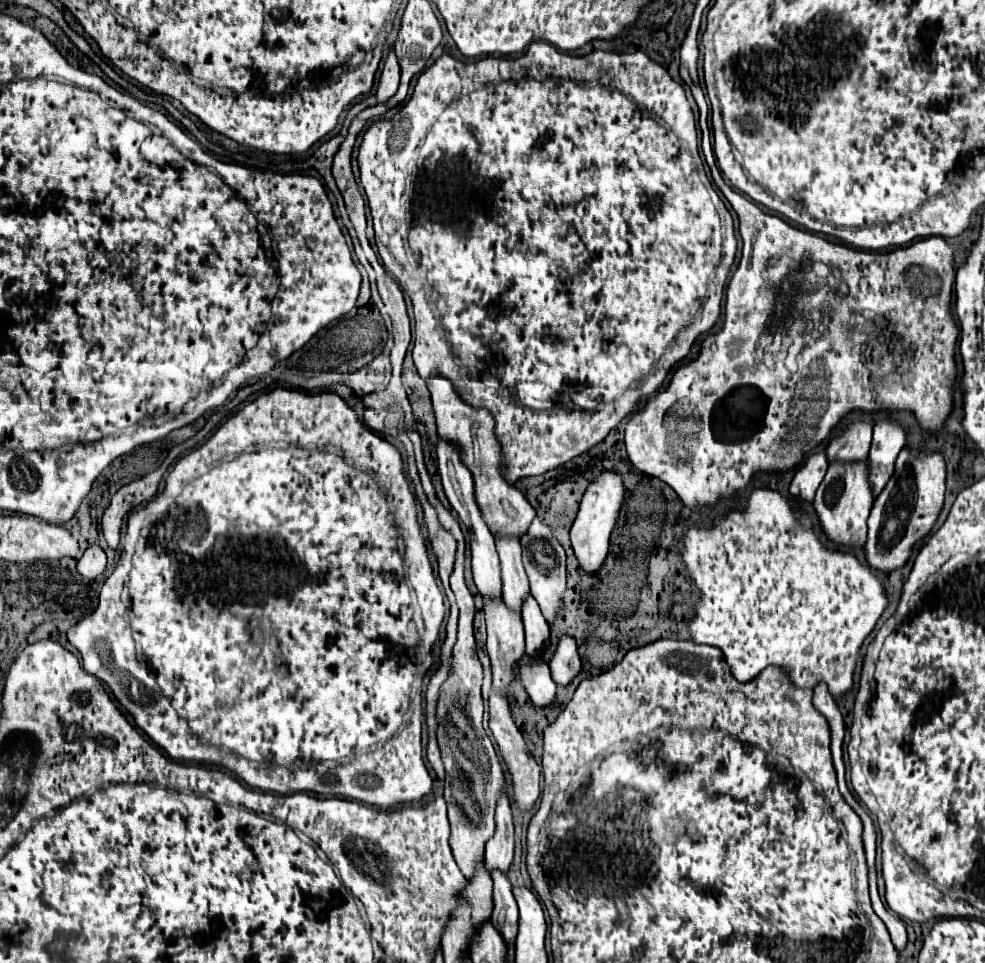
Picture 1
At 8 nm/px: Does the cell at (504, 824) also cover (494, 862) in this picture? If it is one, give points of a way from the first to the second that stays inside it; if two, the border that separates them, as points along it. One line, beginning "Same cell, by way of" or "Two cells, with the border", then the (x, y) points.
Same cell, by way of (497, 843)

